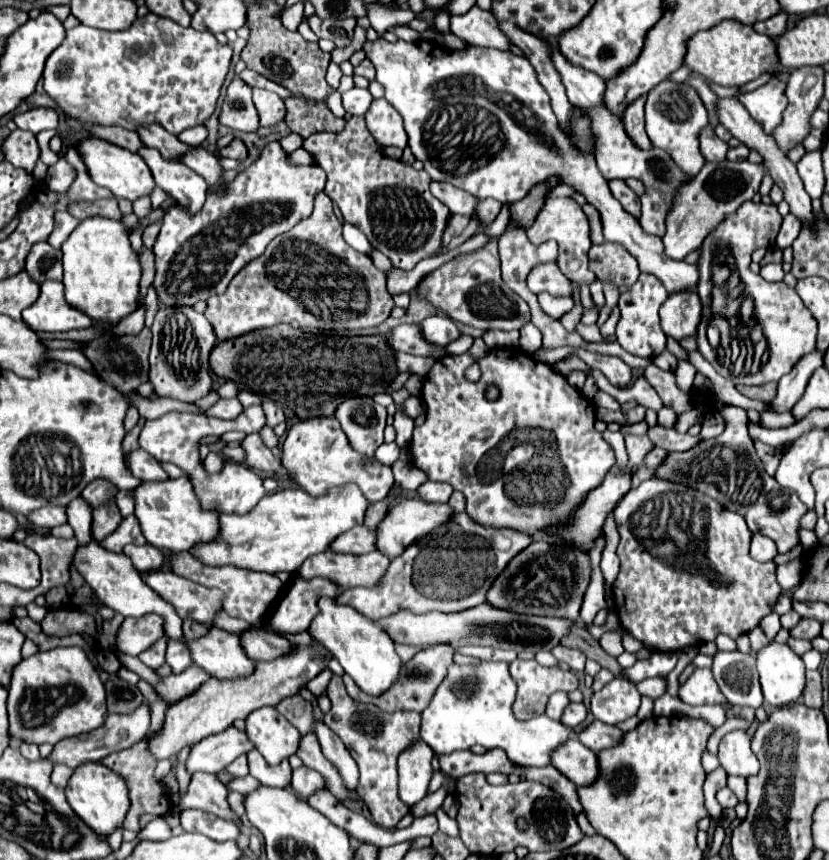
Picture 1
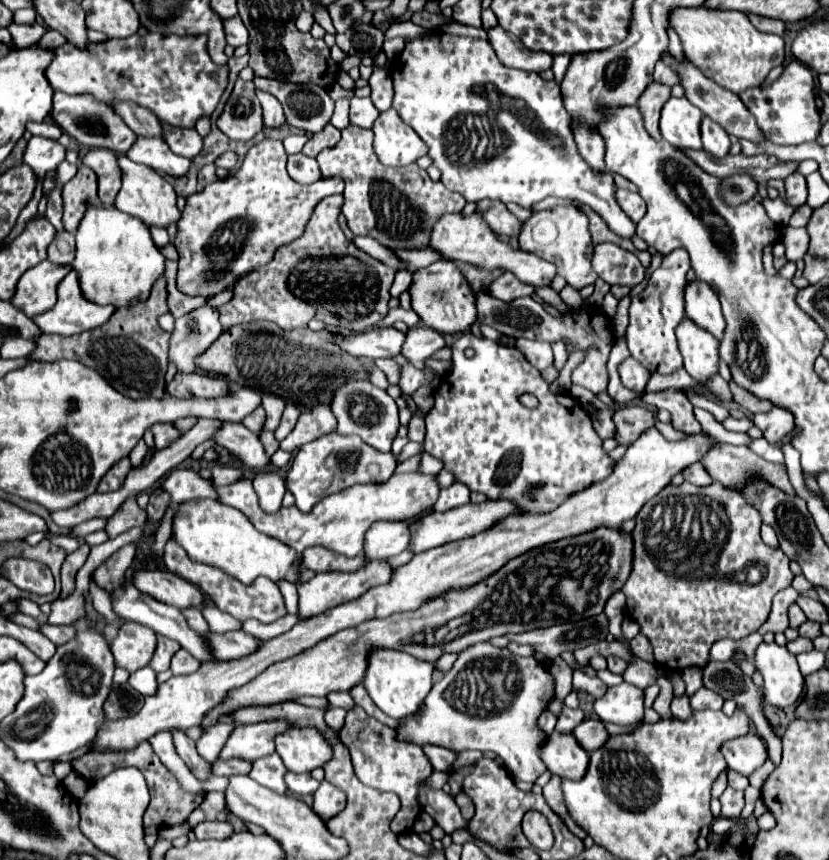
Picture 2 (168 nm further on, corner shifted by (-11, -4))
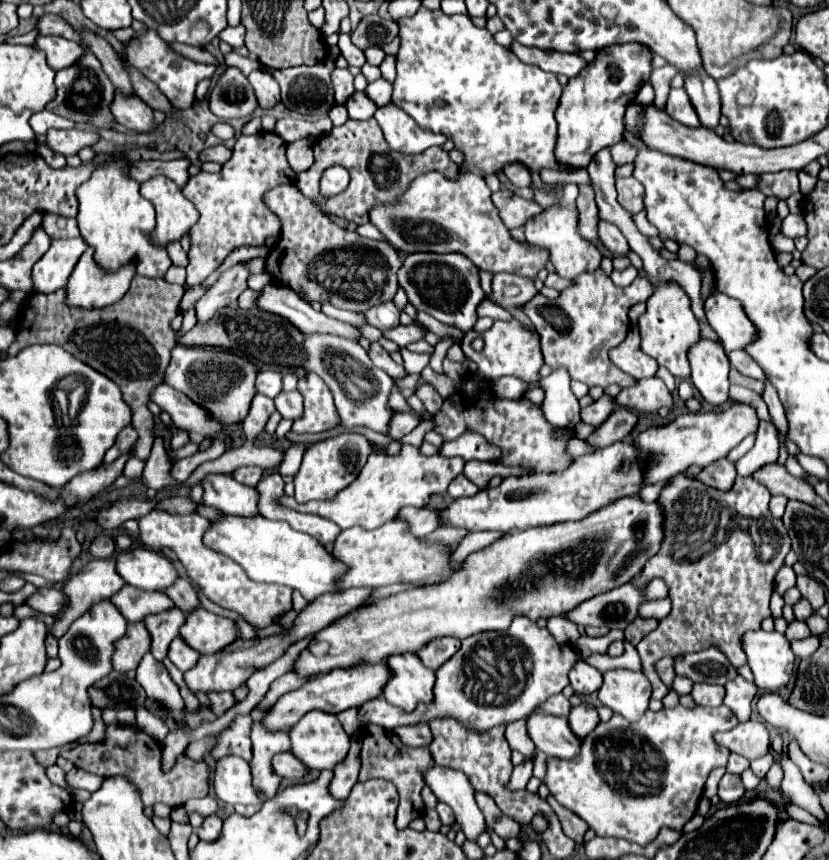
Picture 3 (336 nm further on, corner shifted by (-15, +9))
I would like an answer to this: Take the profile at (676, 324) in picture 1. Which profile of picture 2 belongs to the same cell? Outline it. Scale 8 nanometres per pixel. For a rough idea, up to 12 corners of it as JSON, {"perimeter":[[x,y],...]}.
{"perimeter":[[688,318],[676,328],[686,372],[708,386],[718,340]]}

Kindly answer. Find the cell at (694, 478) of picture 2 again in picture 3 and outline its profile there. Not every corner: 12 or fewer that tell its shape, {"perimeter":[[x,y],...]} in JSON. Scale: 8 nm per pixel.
{"perimeter":[[726,457],[706,465],[698,481],[730,489],[736,467]]}

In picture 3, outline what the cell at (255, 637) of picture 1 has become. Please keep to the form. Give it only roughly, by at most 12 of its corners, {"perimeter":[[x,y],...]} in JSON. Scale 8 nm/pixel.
{"perimeter":[[206,609],[186,615],[180,635],[216,653],[240,637],[236,621]]}

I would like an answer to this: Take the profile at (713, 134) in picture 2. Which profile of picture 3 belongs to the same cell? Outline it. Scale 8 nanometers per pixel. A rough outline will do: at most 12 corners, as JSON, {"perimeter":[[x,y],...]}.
{"perimeter":[[704,71],[684,79],[688,97],[706,129],[720,123],[716,81]]}

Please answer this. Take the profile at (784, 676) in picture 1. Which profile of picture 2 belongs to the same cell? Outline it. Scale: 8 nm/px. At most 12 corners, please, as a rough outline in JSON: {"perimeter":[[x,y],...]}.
{"perimeter":[[762,642],[754,666],[764,702],[786,708],[804,688],[796,656]]}

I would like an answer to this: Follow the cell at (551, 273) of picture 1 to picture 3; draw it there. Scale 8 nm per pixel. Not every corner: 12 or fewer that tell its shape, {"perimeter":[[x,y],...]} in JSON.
{"perimeter":[[416,177],[370,221],[402,253],[462,253],[536,277],[548,249],[516,241],[482,177]]}

